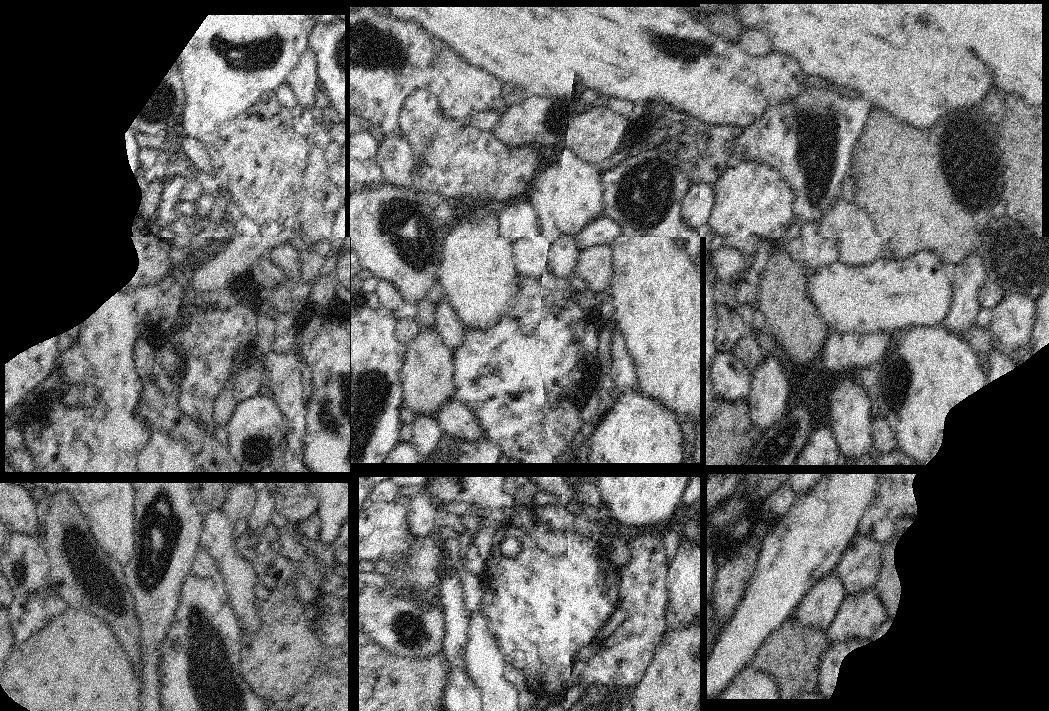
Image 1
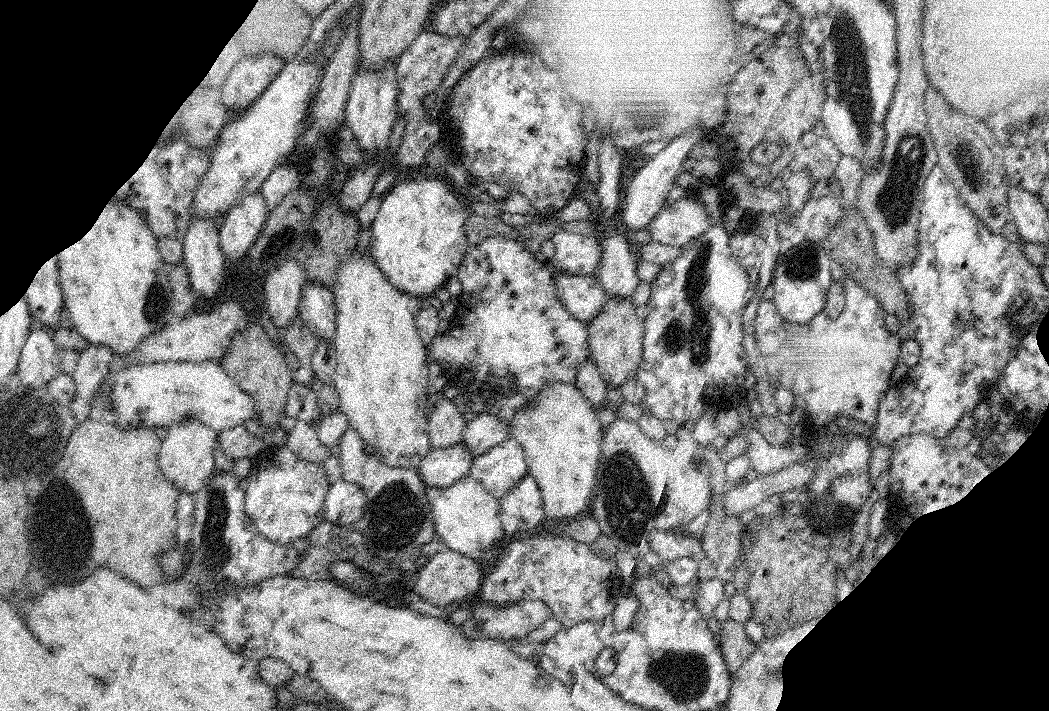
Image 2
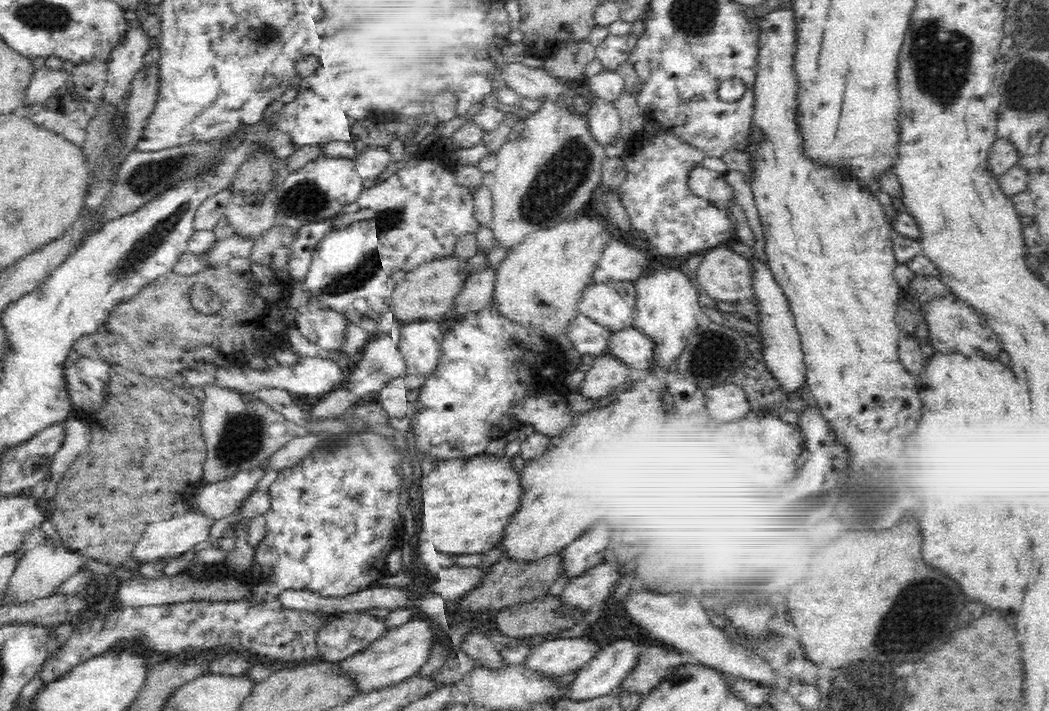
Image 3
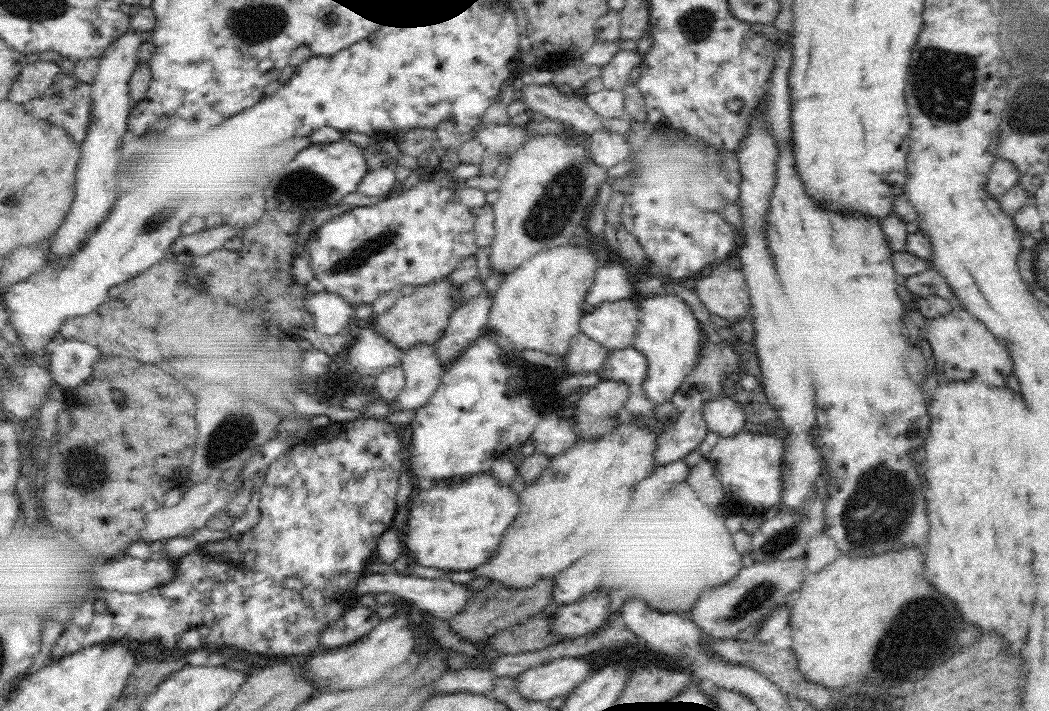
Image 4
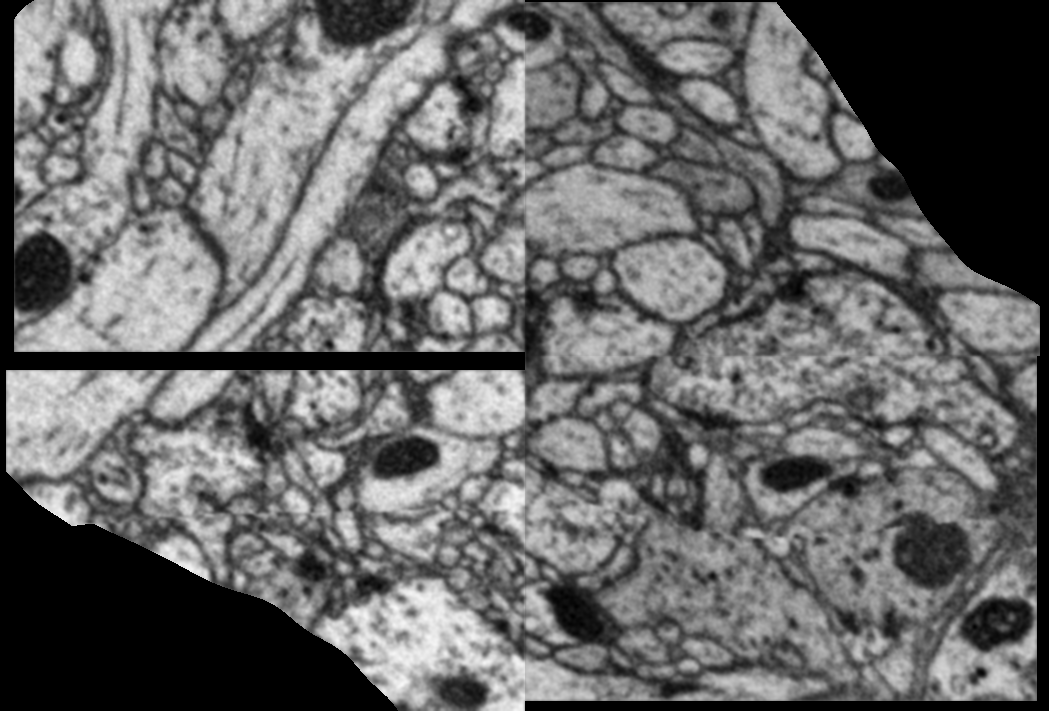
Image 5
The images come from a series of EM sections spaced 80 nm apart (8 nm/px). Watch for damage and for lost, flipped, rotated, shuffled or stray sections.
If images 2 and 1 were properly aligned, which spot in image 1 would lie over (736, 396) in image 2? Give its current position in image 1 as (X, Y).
(320, 317)

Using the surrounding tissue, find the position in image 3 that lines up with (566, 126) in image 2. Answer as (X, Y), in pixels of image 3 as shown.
(306, 478)

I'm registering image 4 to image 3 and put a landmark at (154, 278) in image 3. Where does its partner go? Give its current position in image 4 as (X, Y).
(150, 264)

